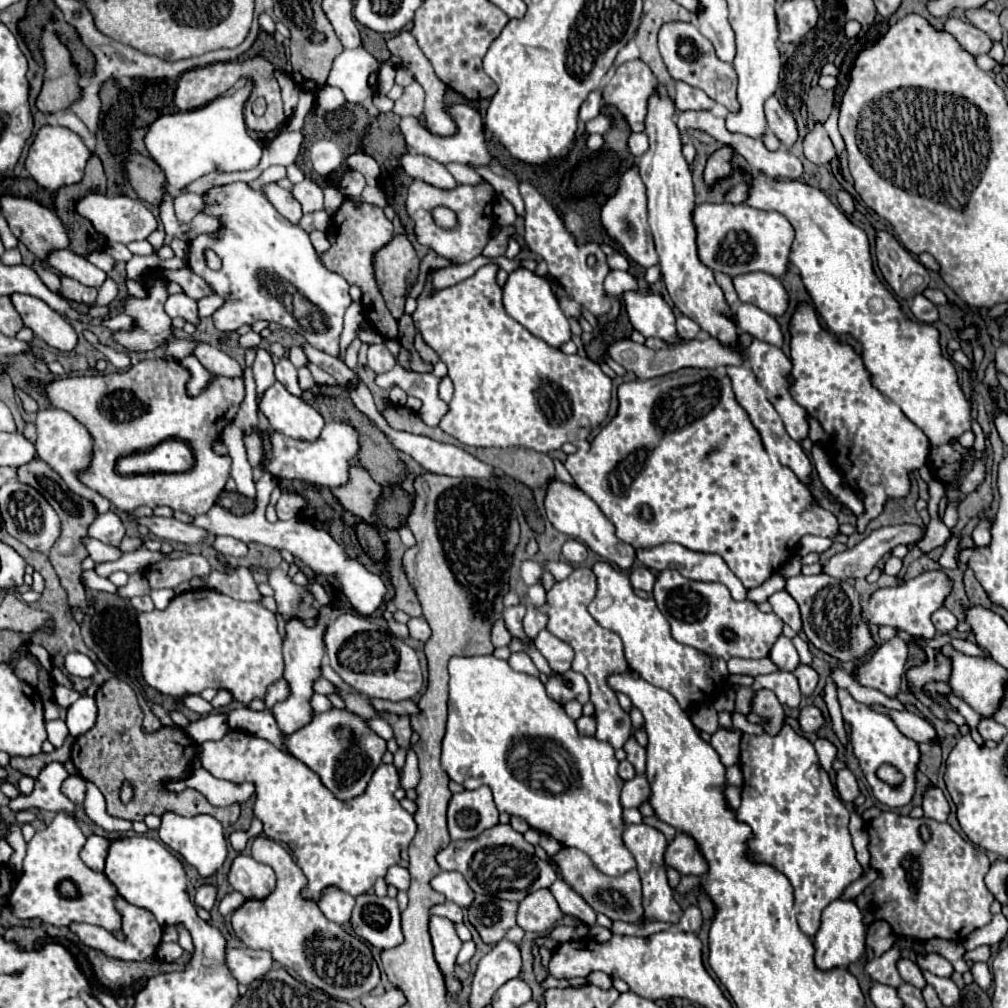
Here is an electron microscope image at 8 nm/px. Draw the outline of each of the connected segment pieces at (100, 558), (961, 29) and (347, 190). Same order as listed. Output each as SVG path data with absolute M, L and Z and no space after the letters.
M86 539L86 547L88 547L90 557L92 557L96 563L116 561L116 559L122 557L122 551L120 551L118 547L112 547L112 545L100 543L100 541L96 541L96 539Z
M948 19L944 23L944 29L948 33L952 33L958 39L958 43L972 55L982 55L982 53L988 53L992 49L992 39L984 31L970 25L968 21Z
M348 171L348 173L344 173L344 177L342 177L342 181L340 181L340 191L342 191L346 197L358 197L364 187L366 187L366 181L364 181L362 173L358 173L358 171Z

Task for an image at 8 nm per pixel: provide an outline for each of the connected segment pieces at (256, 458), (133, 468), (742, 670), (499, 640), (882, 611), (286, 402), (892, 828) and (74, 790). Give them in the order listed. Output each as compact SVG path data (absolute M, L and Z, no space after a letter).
M258 433L246 435L244 441L246 441L246 451L248 451L248 461L250 461L250 465L254 467L254 465L262 463L262 445L260 445L260 441L258 441Z
M168 439L160 445L126 455L118 461L122 475L148 475L148 473L182 473L194 467L192 449L180 439Z
M730 659L728 661L728 671L730 675L764 675L764 673L772 673L778 671L778 667L768 659Z
M498 621L498 625L494 625L494 629L492 629L492 643L494 643L496 647L506 647L510 641L512 641L512 637L510 637L510 633L506 631L504 621Z
M926 571L916 579L910 579L902 587L886 587L872 593L868 603L862 607L862 617L874 625L890 625L900 629L910 629L912 635L920 635L924 639L934 639L936 629L930 621L932 613L942 607L944 599L952 591L952 581L944 571Z
M274 383L260 401L274 431L300 441L316 441L324 429L322 415L306 401L290 395L282 383Z
M884 811L874 817L866 825L868 833L868 849L870 849L870 867L878 873L872 885L868 885L858 897L854 897L856 905L864 915L864 925L870 927L876 919L886 921L896 937L928 941L928 939L948 939L948 941L964 941L974 929L990 923L992 913L990 905L994 895L988 891L984 877L990 871L990 857L986 851L976 847L970 841L964 841L950 825L938 823L934 819L922 817L912 819L898 815L894 811Z
M68 777L62 783L62 793L78 805L84 801L84 791L86 791L86 785L84 785L84 779L80 779L80 777Z

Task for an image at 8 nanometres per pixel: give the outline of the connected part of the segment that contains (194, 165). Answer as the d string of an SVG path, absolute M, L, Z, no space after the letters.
M246 81L242 89L238 89L232 97L224 95L214 99L212 103L204 105L202 109L174 113L158 117L146 135L146 147L154 161L166 173L172 191L182 191L186 185L194 183L196 179L212 173L212 171L250 171L258 167L262 157L262 147L248 135L242 107L246 103L246 95L252 91L252 81Z

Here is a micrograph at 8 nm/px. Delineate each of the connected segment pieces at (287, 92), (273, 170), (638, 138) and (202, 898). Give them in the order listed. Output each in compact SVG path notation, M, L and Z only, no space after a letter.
M276 71L274 73L278 77L278 83L280 83L280 89L282 89L282 101L284 101L284 115L290 119L294 115L294 109L296 109L296 103L298 103L298 95L300 95L300 87L290 79L290 77L284 77L284 73Z
M272 165L268 167L266 171L262 171L262 175L260 175L258 179L250 181L248 185L254 187L254 189L262 189L264 185L276 183L276 181L280 181L280 179L284 179L284 177L286 177L286 167L282 167L282 165Z
M632 133L630 135L630 139L628 139L628 147L630 147L630 151L634 153L634 157L640 157L642 153L646 153L648 151L648 137L644 135L644 133Z
M202 885L194 897L194 903L206 911L210 911L214 907L214 895L216 895L216 889L212 885Z

